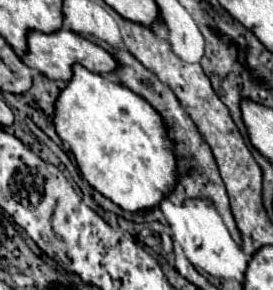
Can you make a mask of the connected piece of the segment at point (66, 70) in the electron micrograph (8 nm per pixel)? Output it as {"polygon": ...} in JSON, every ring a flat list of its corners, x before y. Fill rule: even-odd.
{"polygon":[[58,29,54,33,28,31,28,51,20,59,28,67,38,69,48,79,58,79,64,83,72,77,72,65,74,63,80,63,86,69,90,69,92,73,100,73,100,75,106,75,106,73,110,73,110,69,114,69,114,57,110,57,110,53,106,53,102,47,96,47,88,39,84,39,76,33,70,33,66,29]]}

